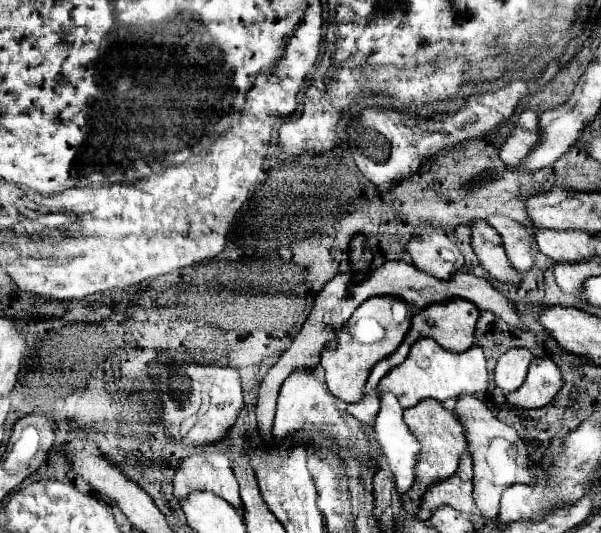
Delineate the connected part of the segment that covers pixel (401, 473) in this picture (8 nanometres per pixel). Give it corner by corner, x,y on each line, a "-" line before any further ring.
381,393
379,395
381,399
381,409
377,413
377,419
375,419
375,425
373,425
373,431
375,431
375,441
379,443
387,463
389,463
389,469
391,473
395,475
395,485
397,485
397,495
399,497
405,497
405,493
413,487
415,483
415,465
419,461
419,455
421,455
421,443
417,441
417,437
413,437
409,425
405,423
403,419
403,409
397,401
397,397
393,393

